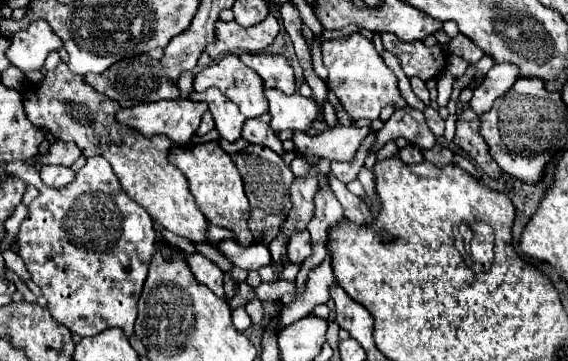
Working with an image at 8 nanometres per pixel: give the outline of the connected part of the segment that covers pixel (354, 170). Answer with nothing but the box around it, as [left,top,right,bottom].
[330,132,376,184]

